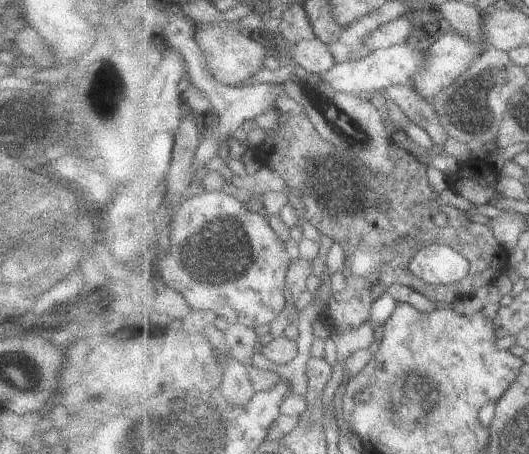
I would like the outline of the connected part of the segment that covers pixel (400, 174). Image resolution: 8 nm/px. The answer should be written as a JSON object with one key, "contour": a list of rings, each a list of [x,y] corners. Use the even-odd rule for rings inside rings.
{"contour":[[[281,113],[281,116],[279,118],[279,125],[274,130],[269,130],[266,132],[267,138],[265,139],[265,142],[261,144],[259,147],[254,149],[255,154],[268,155],[269,158],[269,166],[272,169],[275,169],[276,171],[279,171],[280,173],[284,174],[284,177],[289,181],[288,184],[291,188],[290,189],[298,189],[299,192],[302,195],[302,198],[304,202],[306,203],[307,208],[307,214],[306,218],[313,224],[319,231],[327,234],[327,236],[333,238],[335,242],[341,243],[345,250],[348,252],[348,263],[347,263],[347,271],[345,272],[345,276],[347,278],[347,286],[342,291],[337,291],[332,296],[332,299],[329,302],[329,312],[328,315],[330,316],[330,324],[333,326],[333,328],[339,328],[346,331],[351,331],[352,329],[359,328],[360,326],[363,326],[363,324],[369,322],[371,315],[372,315],[372,308],[374,305],[374,302],[381,298],[385,293],[388,292],[388,290],[394,285],[394,284],[402,284],[410,286],[411,288],[414,288],[415,290],[418,290],[421,292],[421,294],[424,294],[425,296],[428,296],[432,301],[435,301],[436,303],[439,303],[440,306],[451,306],[452,302],[455,302],[458,298],[463,297],[470,297],[483,286],[490,286],[495,282],[495,280],[503,273],[505,270],[507,270],[507,267],[510,265],[511,261],[511,251],[504,245],[497,240],[496,234],[494,233],[494,230],[492,229],[491,225],[484,225],[481,223],[477,223],[476,230],[477,230],[477,242],[475,244],[468,244],[468,245],[462,245],[461,239],[459,238],[460,228],[465,226],[467,224],[468,226],[474,226],[475,223],[471,224],[471,221],[469,221],[469,216],[467,216],[467,211],[463,211],[454,207],[449,207],[447,205],[440,205],[438,202],[434,202],[433,204],[428,205],[429,200],[437,200],[438,193],[433,192],[431,188],[431,182],[429,182],[429,174],[427,174],[427,169],[429,166],[424,165],[423,162],[421,162],[420,158],[415,156],[413,153],[408,153],[404,148],[401,148],[397,143],[394,142],[394,145],[392,146],[392,155],[394,156],[394,159],[396,160],[396,169],[394,170],[393,174],[390,175],[384,175],[383,177],[377,177],[374,173],[371,173],[366,167],[362,168],[354,163],[352,161],[341,158],[340,154],[336,151],[336,146],[333,143],[330,143],[328,140],[324,140],[324,138],[321,136],[321,133],[316,128],[316,124],[313,124],[311,122],[311,118],[306,114],[300,114],[295,115],[293,113]],[[377,196],[379,198],[387,198],[387,200],[391,200],[393,202],[393,210],[395,212],[392,212],[392,216],[387,216],[387,214],[383,214],[383,212],[379,212],[375,206],[377,206]],[[439,212],[444,212],[447,214],[449,220],[449,223],[444,226],[440,227],[438,225],[435,225],[435,222],[432,221],[433,218],[435,218],[435,215]],[[431,240],[437,240],[440,241],[443,245],[450,245],[455,250],[458,250],[463,256],[469,257],[472,269],[470,270],[470,273],[463,279],[454,283],[444,284],[444,285],[432,285],[431,283],[428,283],[426,280],[423,280],[422,278],[419,278],[416,274],[413,274],[413,271],[410,269],[410,262],[412,261],[412,258],[415,258],[416,254],[419,254],[421,252],[421,249],[425,248],[428,241]]]}

